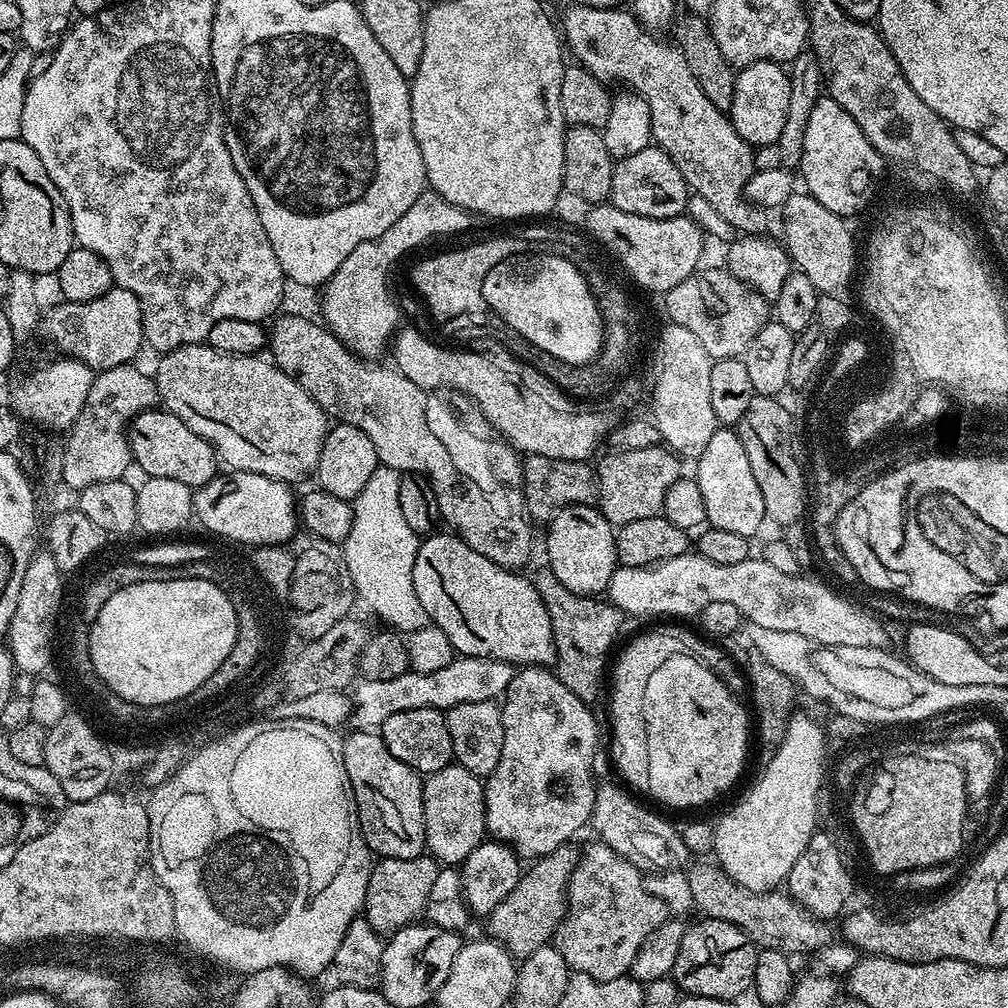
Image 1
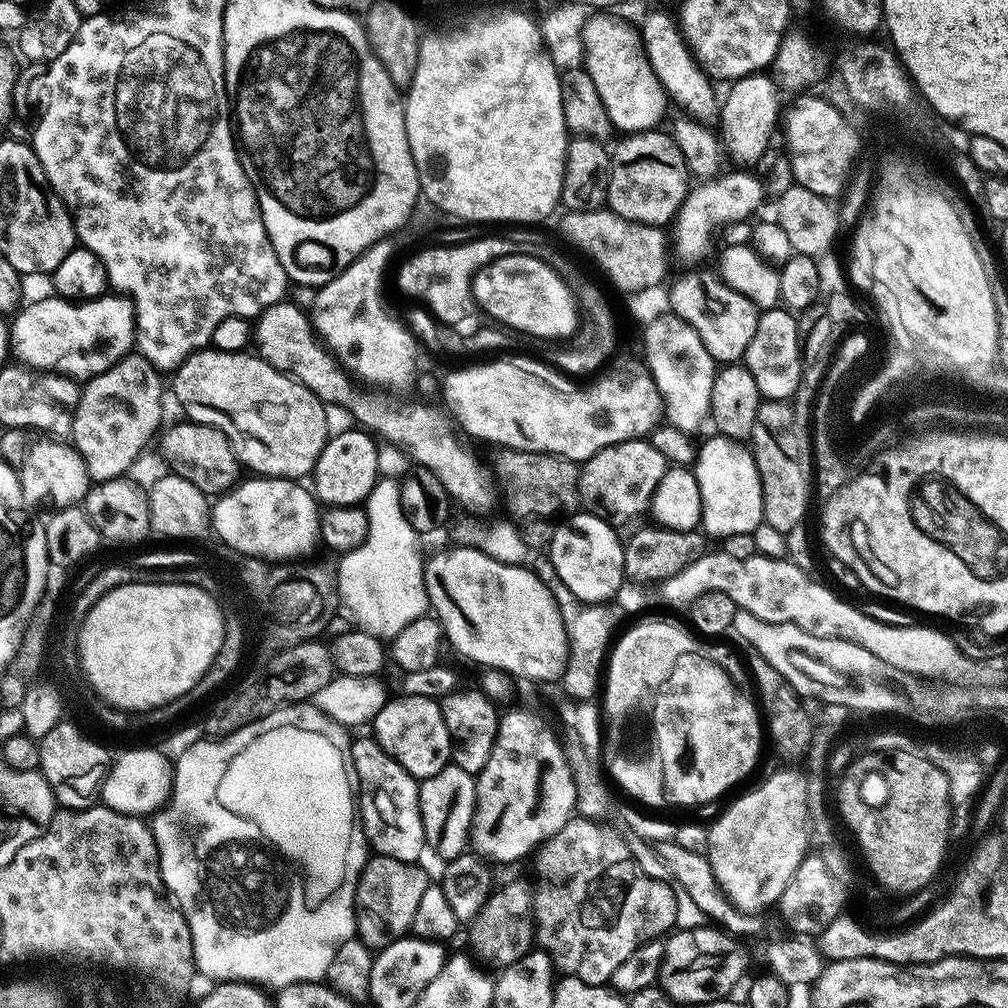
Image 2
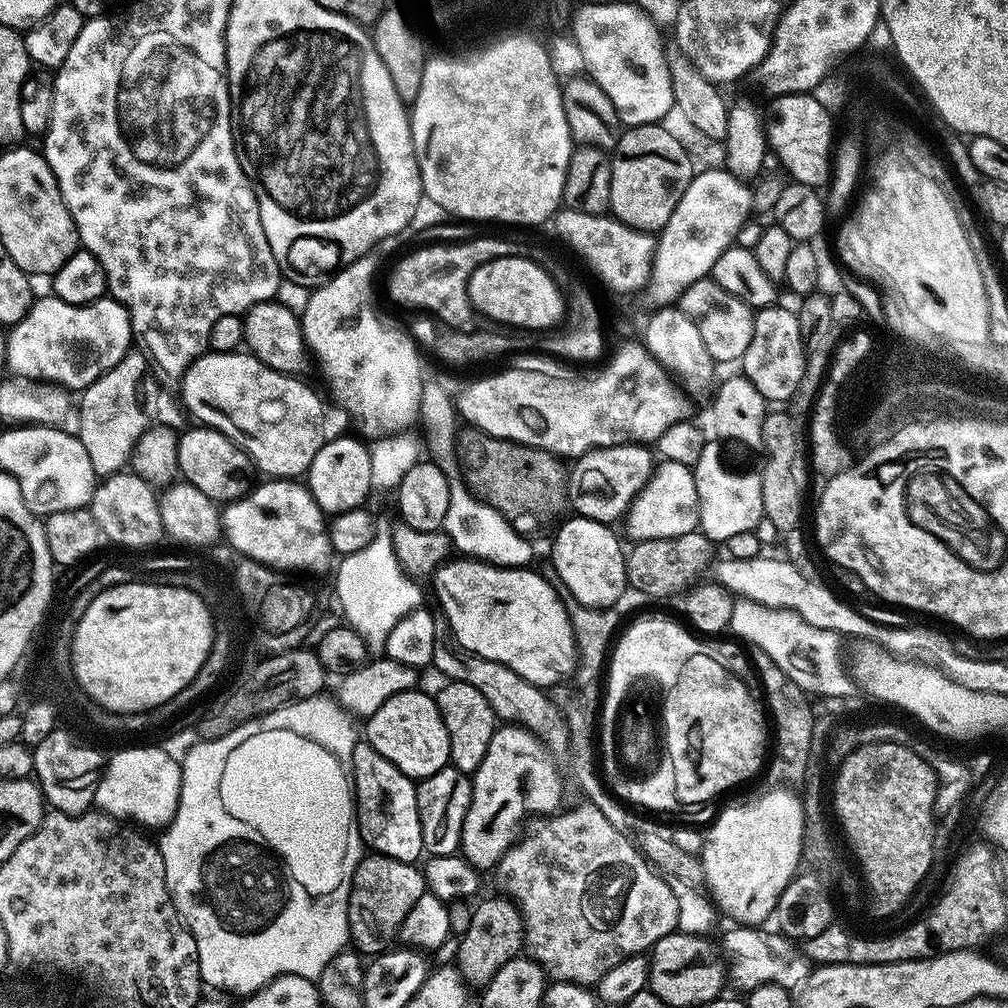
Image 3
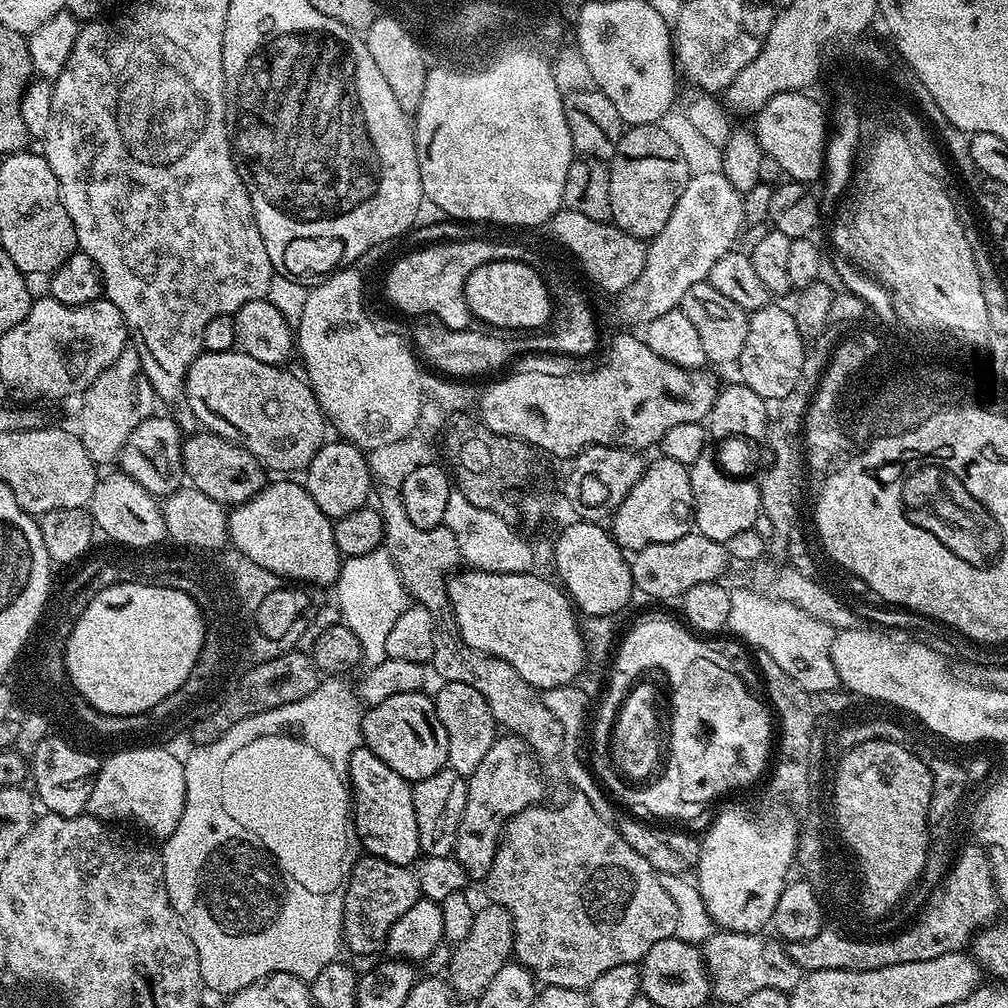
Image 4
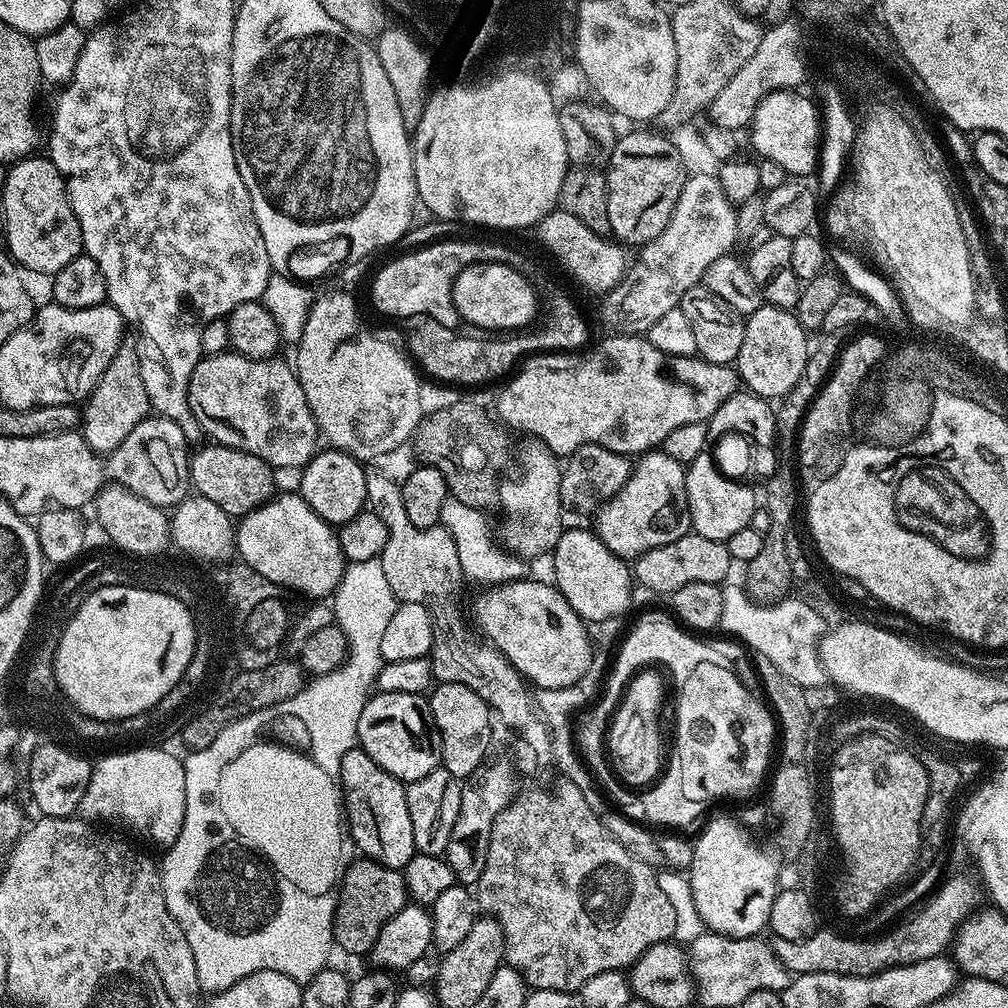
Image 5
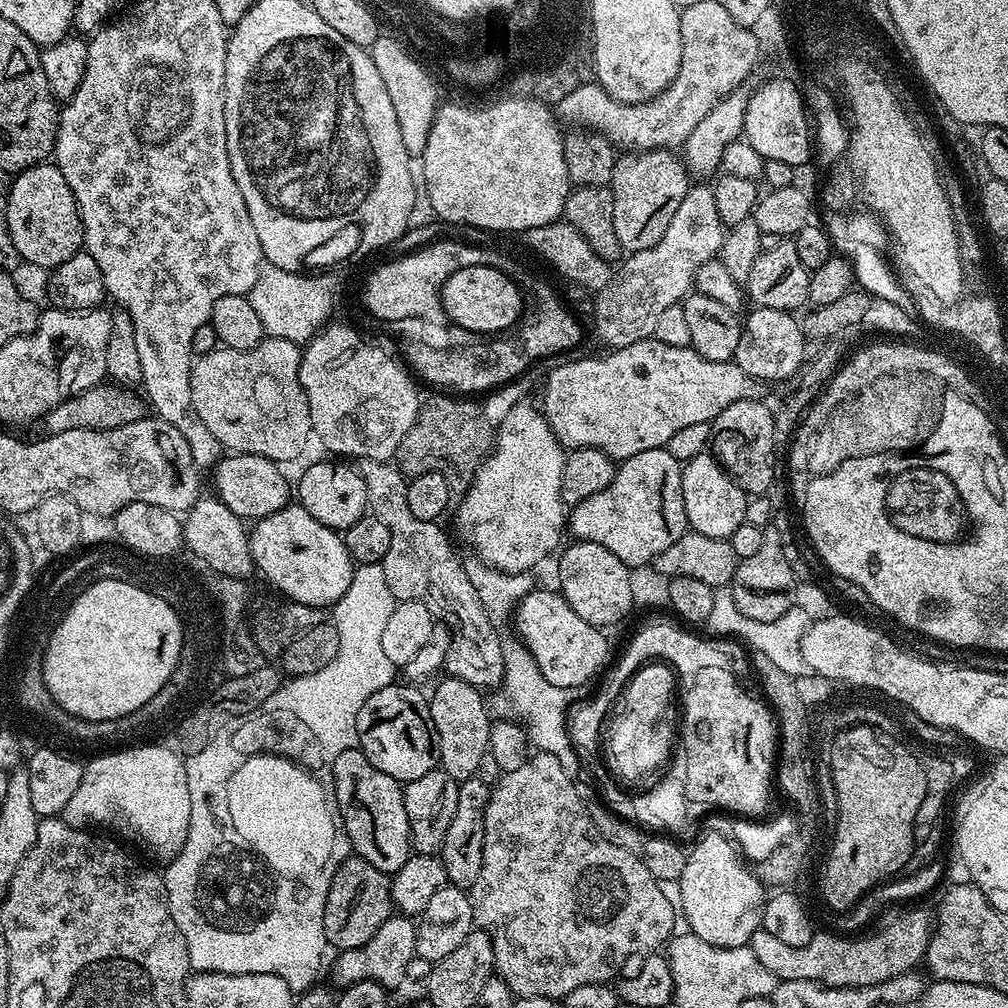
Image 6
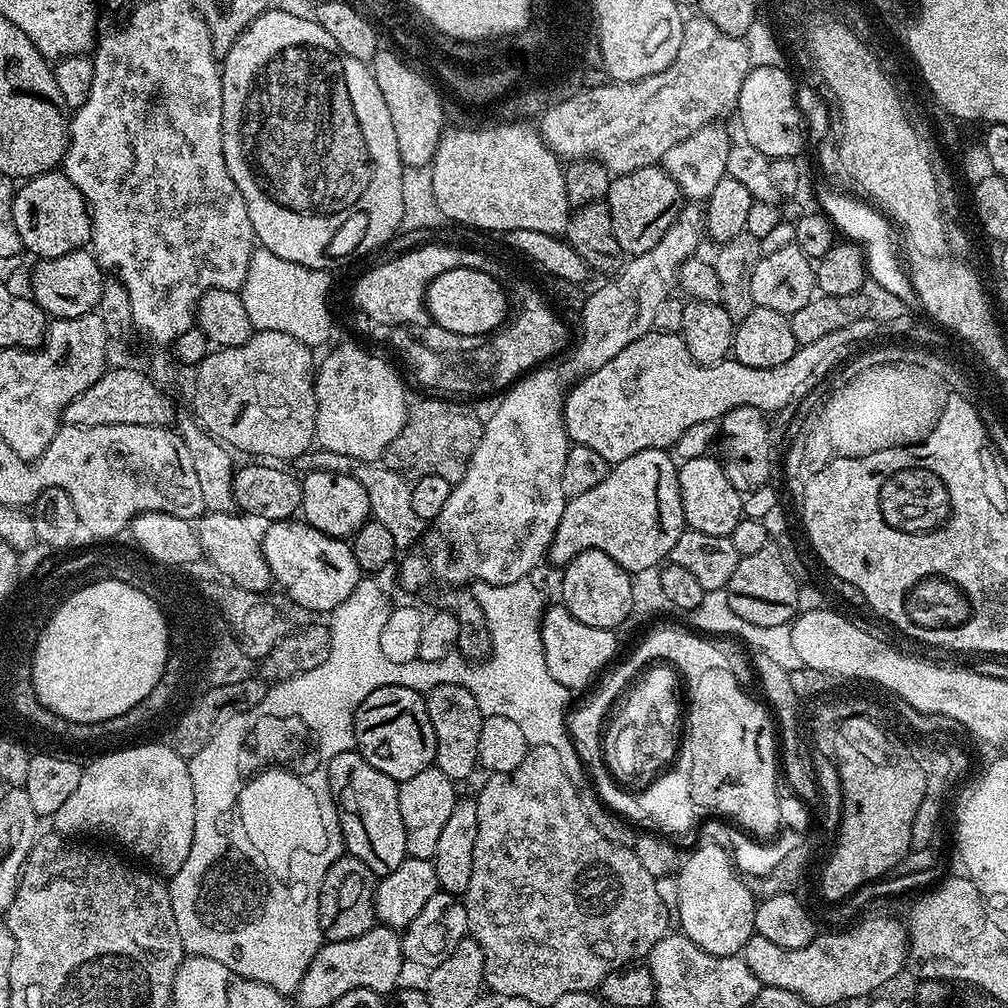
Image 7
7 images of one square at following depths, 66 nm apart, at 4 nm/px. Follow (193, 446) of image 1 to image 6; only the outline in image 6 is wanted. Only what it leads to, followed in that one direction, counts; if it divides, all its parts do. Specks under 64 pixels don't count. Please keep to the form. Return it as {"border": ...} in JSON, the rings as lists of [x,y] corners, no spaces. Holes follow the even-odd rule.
{"border":[[[258,454],[221,455],[216,464],[215,495],[224,503],[234,515],[245,522],[255,522],[274,514],[278,510],[287,508],[294,500],[294,484],[288,481],[288,476],[283,472],[281,465],[270,458],[262,458]]]}

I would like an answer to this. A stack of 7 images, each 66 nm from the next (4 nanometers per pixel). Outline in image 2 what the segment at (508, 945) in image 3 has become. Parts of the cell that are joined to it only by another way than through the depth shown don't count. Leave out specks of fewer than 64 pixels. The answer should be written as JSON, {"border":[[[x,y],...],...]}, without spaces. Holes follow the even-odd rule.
{"border":[[[512,880],[509,884],[502,885],[501,888],[499,885],[488,897],[482,910],[478,910],[478,914],[467,925],[468,940],[473,948],[471,951],[485,965],[503,966],[518,962],[518,958],[522,958],[534,948],[533,912],[534,892],[532,888],[528,889],[526,881]]]}

